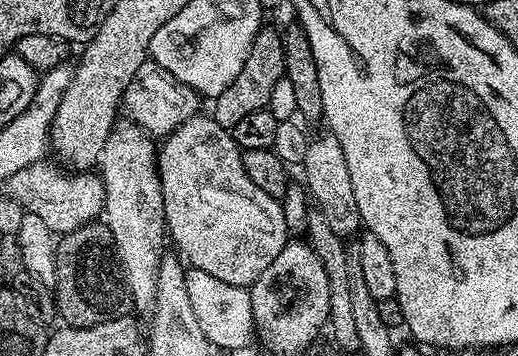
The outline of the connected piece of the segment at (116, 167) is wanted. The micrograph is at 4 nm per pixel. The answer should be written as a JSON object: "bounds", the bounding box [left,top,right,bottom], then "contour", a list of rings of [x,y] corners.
{"bounds":[97,124,165,310],"contour":[[[116,124],[111,130],[97,169],[103,180],[105,223],[115,240],[115,253],[130,300],[134,308],[136,305],[150,310],[155,303],[159,262],[165,251],[163,188],[159,182],[156,142],[138,125],[127,124]]]}

